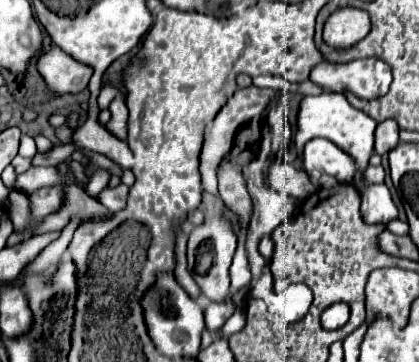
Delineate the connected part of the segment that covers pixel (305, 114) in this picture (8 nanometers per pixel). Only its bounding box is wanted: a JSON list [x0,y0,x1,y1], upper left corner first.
[293,92,377,170]

